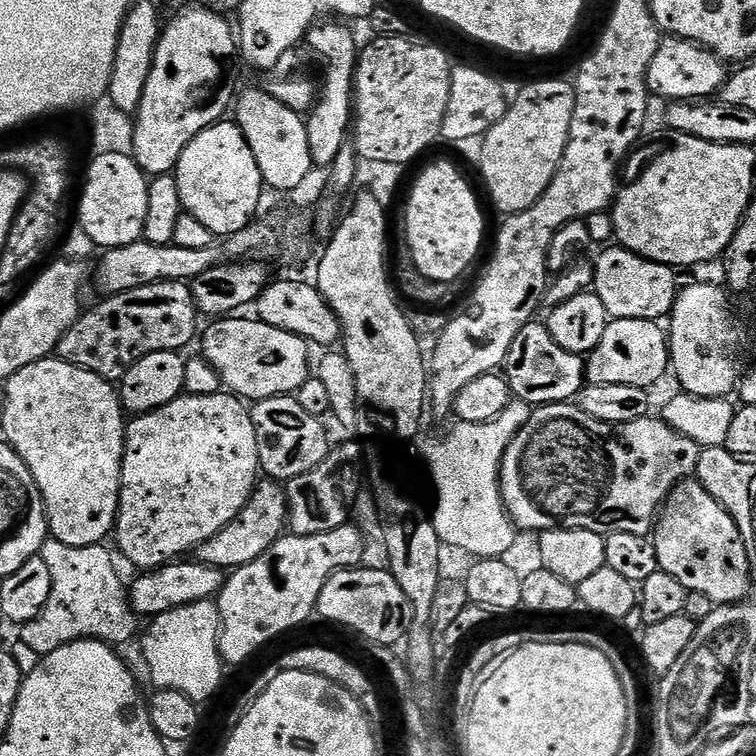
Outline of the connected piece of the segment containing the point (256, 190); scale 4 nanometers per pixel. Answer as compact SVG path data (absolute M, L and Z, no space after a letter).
M234 122L211 124L202 130L198 138L182 150L174 175L183 211L194 214L194 218L203 222L216 238L233 236L253 223L260 195L266 192L258 162L254 162L254 154L242 130Z

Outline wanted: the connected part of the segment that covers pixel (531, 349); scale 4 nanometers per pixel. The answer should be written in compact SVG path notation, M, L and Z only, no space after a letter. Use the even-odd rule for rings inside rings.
M529 322L525 328L518 330L518 338L514 338L508 356L502 365L502 374L508 379L513 397L525 400L527 404L562 404L572 402L579 397L580 389L586 384L586 360L584 356L575 356L570 350L562 350L554 338L550 338L547 327L543 323Z

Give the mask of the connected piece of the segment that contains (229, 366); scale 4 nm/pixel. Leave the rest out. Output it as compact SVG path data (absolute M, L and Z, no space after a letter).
M240 318L213 319L198 340L204 359L218 370L221 385L248 402L295 394L310 379L308 341L255 318L236 319Z

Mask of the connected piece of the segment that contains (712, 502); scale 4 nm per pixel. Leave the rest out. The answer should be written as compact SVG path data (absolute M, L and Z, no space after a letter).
M695 478L681 480L673 488L659 513L654 529L654 539L658 550L660 571L674 574L674 578L678 578L678 582L682 582L682 586L686 586L689 592L707 596L712 600L713 605L737 604L753 591L754 569L750 566L750 558L746 554L742 534L732 515L707 492L699 480Z

